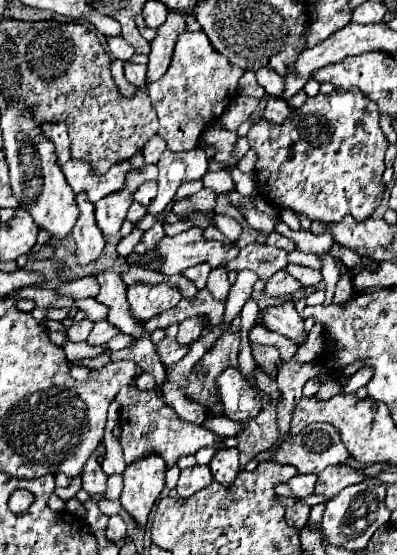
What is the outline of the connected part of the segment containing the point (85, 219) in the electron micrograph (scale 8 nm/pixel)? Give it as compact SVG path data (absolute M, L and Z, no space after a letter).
M81 191L77 195L77 205L79 205L81 213L79 213L79 219L77 219L71 235L77 241L77 261L79 261L79 265L87 265L87 263L93 263L101 255L107 239L103 237L101 229L97 227L95 205L87 199L85 191Z

